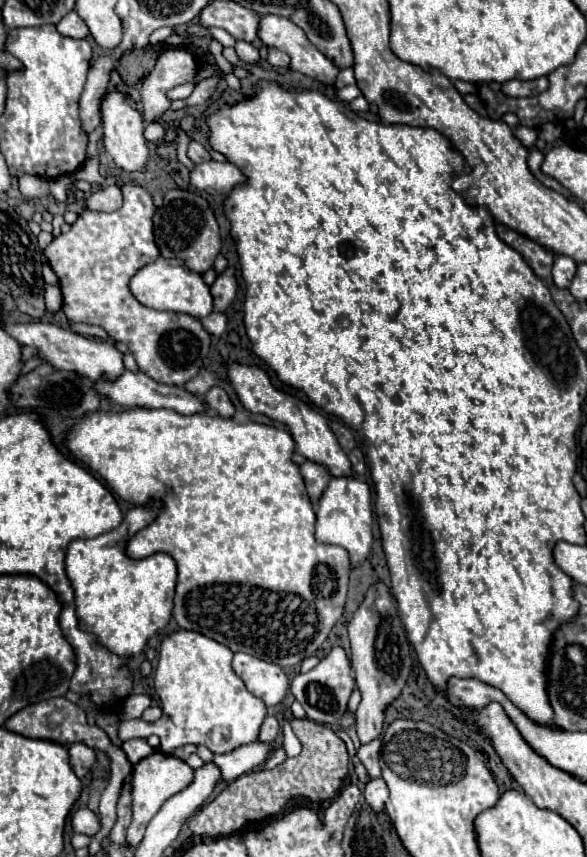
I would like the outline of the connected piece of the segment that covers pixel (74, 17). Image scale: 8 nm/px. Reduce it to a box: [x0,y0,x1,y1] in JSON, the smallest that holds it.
[56,10,90,38]

